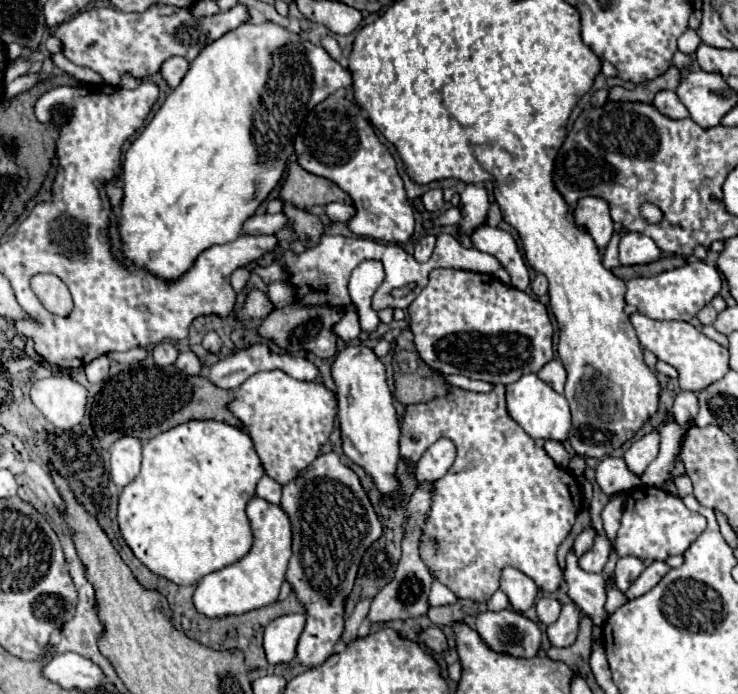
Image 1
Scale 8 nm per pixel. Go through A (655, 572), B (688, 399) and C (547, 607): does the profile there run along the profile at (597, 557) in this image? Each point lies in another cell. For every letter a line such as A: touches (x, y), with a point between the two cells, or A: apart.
A: apart
B: apart
C: apart

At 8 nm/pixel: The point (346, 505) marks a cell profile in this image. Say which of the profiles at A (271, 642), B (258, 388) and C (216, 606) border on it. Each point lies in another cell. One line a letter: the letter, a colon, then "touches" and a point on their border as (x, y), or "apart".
A: touches (299, 637)
B: touches (301, 470)
C: touches (291, 538)

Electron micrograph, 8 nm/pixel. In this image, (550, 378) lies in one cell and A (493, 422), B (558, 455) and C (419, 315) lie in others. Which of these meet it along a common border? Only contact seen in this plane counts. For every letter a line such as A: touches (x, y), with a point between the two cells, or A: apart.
A: apart
B: apart
C: touches (543, 365)

